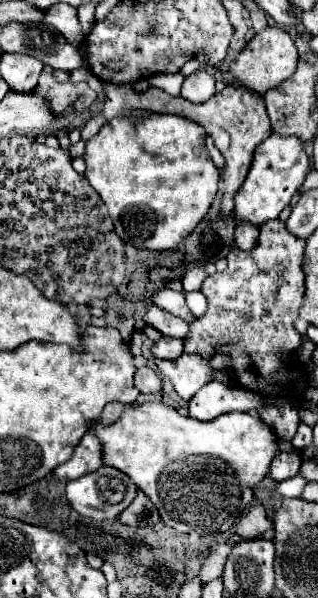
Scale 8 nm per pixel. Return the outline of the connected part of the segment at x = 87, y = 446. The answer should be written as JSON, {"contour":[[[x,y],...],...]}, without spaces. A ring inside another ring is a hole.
{"contour":[[[87,430],[85,436],[81,438],[79,446],[75,448],[73,456],[65,464],[59,464],[57,472],[53,470],[53,474],[57,474],[57,478],[73,480],[77,476],[83,476],[83,474],[89,474],[89,472],[97,470],[99,466],[103,466],[103,462],[101,462],[101,444],[99,444],[95,432]]]}

